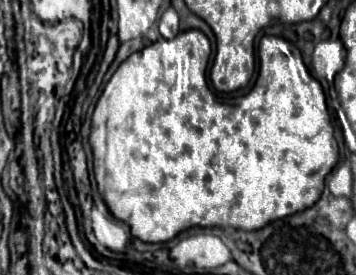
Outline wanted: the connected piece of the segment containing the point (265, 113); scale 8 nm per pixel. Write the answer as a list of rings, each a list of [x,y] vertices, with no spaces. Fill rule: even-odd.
[[[200,30],[180,32],[172,40],[160,38],[154,44],[146,46],[144,50],[134,52],[130,58],[126,58],[120,64],[120,68],[114,72],[114,76],[106,84],[92,115],[89,136],[95,179],[98,191],[104,198],[108,210],[112,210],[112,216],[122,220],[122,222],[128,222],[132,234],[136,238],[140,238],[142,242],[166,242],[166,240],[172,240],[178,232],[188,230],[192,226],[202,226],[202,228],[206,228],[206,226],[218,226],[218,228],[232,226],[232,228],[242,228],[242,230],[258,230],[258,228],[270,224],[272,220],[306,210],[308,206],[312,206],[320,198],[320,194],[324,190],[324,180],[338,162],[338,144],[334,140],[334,128],[332,128],[332,122],[328,116],[322,86],[316,78],[310,76],[308,68],[302,62],[298,48],[294,48],[284,38],[264,36],[260,40],[260,46],[258,46],[258,56],[260,56],[258,78],[252,90],[243,96],[239,100],[239,104],[236,105],[218,102],[216,96],[208,88],[206,68],[208,58],[210,58],[210,40]],[[101,149],[104,151],[103,156],[99,154]]]

